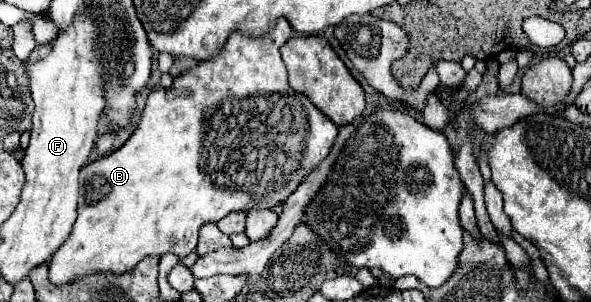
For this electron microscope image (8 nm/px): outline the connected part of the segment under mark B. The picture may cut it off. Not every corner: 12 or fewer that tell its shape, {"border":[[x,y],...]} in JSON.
{"border":[[281,17],[155,89],[79,173],[51,283],[283,203],[339,127]]}

